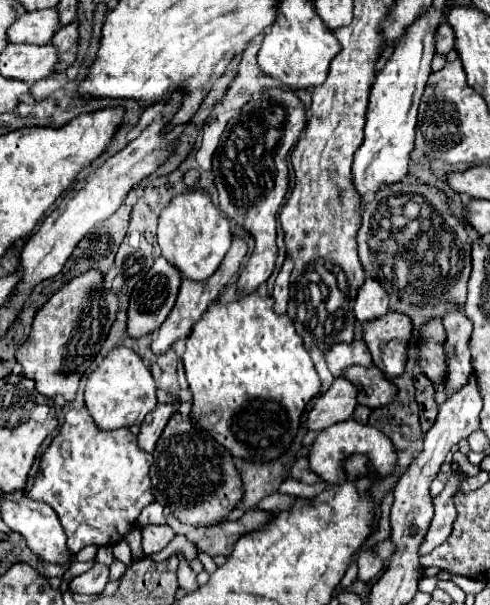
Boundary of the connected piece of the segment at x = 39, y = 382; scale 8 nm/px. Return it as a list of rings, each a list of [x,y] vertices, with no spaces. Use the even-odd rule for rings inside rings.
[[[90,268],[66,282],[34,316],[28,340],[18,346],[16,360],[22,364],[26,378],[36,382],[36,390],[48,398],[64,396],[74,400],[78,384],[86,368],[96,358],[102,342],[118,312],[118,294],[104,286],[98,268]]]

